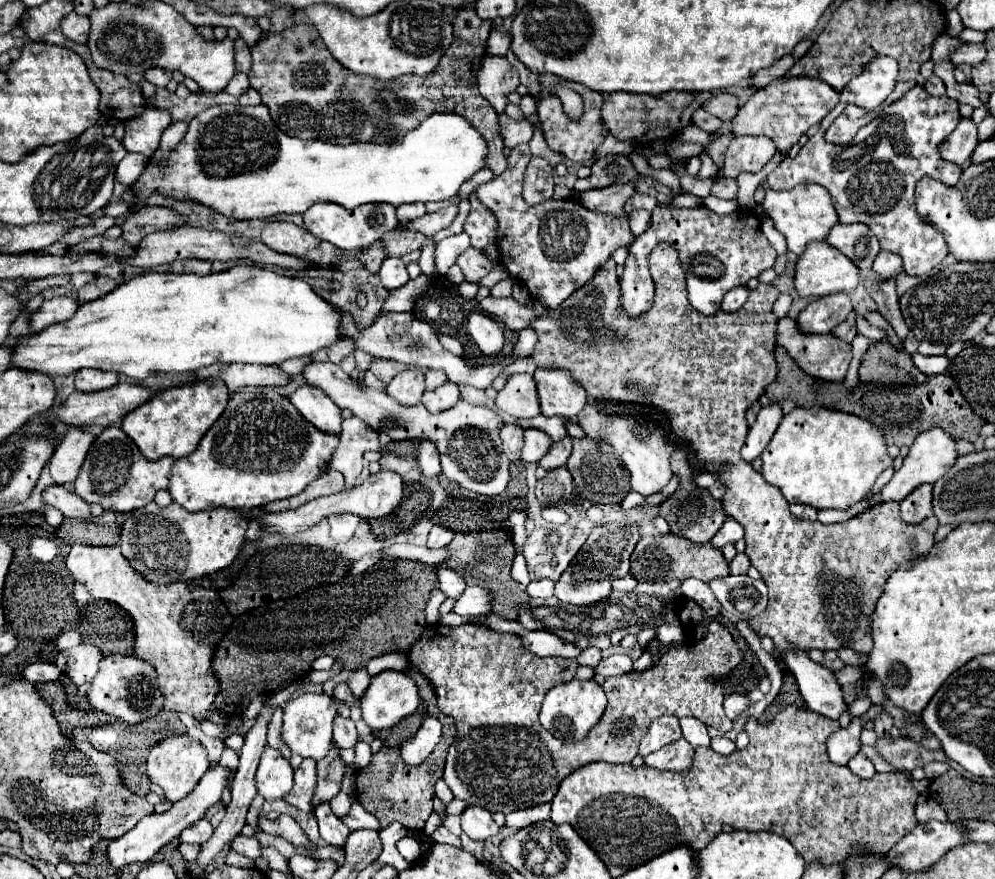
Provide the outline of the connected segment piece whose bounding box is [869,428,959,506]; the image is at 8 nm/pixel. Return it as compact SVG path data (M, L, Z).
M931 428L931 430L927 430L927 432L921 432L921 434L915 438L909 454L905 456L901 470L895 472L895 476L891 478L891 482L889 482L883 490L879 490L877 494L871 494L871 496L869 496L869 504L873 506L873 504L889 502L889 500L901 502L901 500L903 500L905 496L909 496L917 486L937 482L937 480L955 464L957 458L959 458L959 454L957 454L955 440L953 440L947 432L943 432L943 430L939 430L939 428Z

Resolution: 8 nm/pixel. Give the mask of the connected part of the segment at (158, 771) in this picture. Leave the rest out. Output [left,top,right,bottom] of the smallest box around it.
[147,734,209,802]

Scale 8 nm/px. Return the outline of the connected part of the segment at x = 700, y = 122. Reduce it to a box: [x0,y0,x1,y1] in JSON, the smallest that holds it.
[693,110,721,134]

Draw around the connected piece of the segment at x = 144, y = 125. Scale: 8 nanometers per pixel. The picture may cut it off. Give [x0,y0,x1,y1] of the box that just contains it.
[123,108,173,158]

